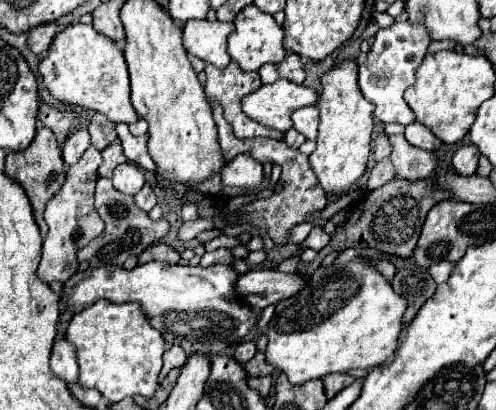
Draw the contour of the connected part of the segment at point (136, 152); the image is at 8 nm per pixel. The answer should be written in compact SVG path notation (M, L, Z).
M119 123L119 125L117 125L117 135L119 135L121 143L123 143L125 157L127 157L131 163L139 165L141 169L145 169L145 171L149 171L149 173L155 173L155 171L157 171L157 165L155 165L155 161L151 159L151 155L149 155L149 151L147 151L147 139L149 139L147 135L133 137L133 135L129 133L129 127L127 127L125 123Z

